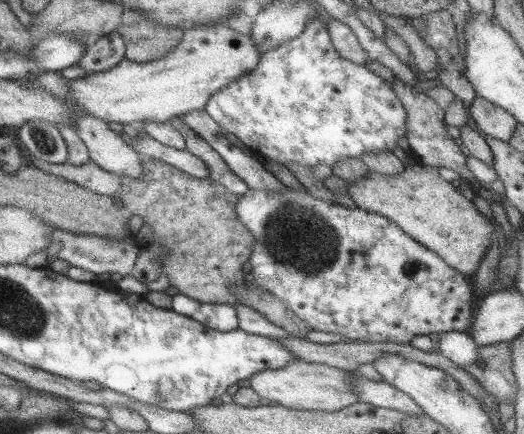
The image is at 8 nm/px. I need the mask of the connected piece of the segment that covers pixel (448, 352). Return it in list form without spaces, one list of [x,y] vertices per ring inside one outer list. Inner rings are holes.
[[[447,331],[438,333],[437,352],[452,363],[464,368],[477,361],[476,348],[467,332]]]

